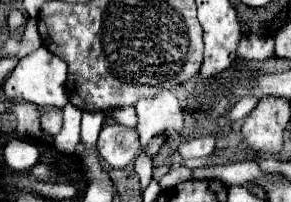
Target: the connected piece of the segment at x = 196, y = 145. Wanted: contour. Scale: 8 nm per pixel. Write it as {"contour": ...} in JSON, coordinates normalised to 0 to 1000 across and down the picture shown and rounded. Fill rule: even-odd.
{"contour":[[[722,663],[701,683],[660,683],[612,713],[612,752],[625,782],[708,782],[735,752],[735,713],[742,713],[742,673]]]}

